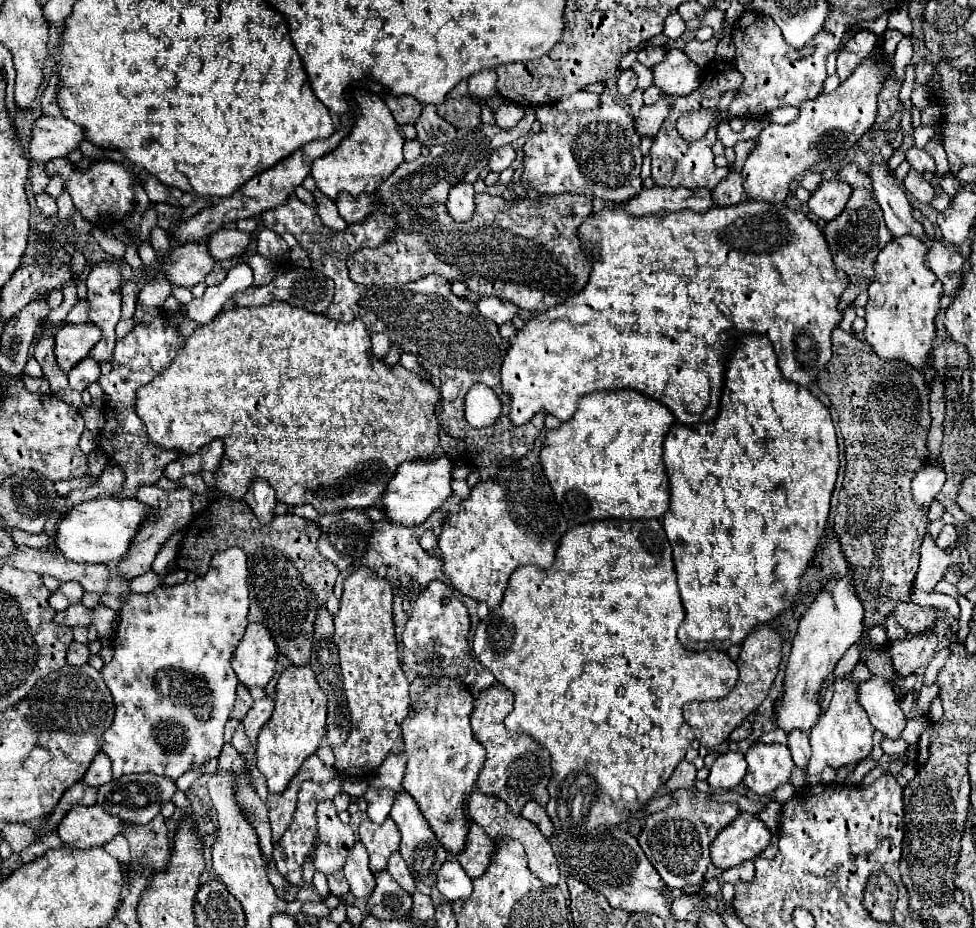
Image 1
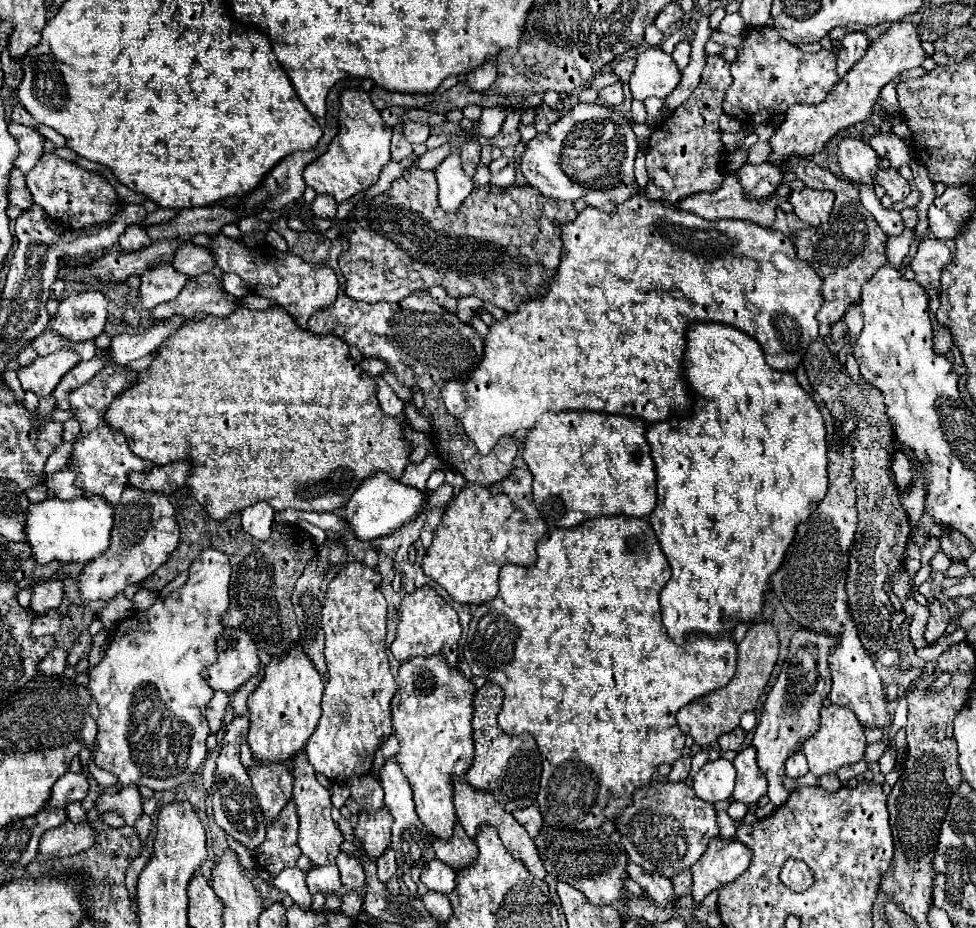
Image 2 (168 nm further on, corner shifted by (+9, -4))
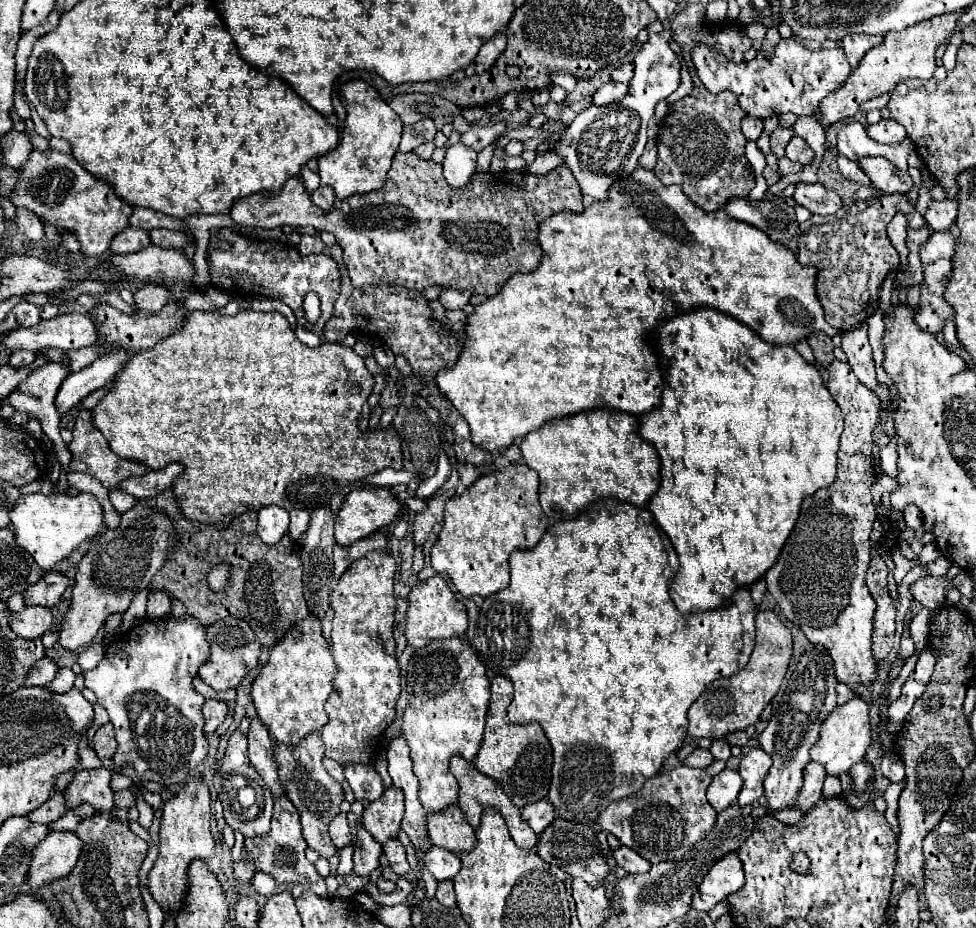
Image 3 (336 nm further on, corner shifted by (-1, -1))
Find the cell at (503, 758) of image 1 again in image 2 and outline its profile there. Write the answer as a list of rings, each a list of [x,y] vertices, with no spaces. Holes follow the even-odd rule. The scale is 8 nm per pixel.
[[[484,683],[474,697],[474,759],[472,767],[466,773],[466,781],[480,791],[488,791],[494,795],[494,799],[512,813],[518,807],[530,807],[536,805],[536,793],[540,785],[540,773],[542,773],[542,759],[540,751],[536,747],[536,741],[532,735],[524,733],[518,737],[502,733],[502,729],[496,723],[496,715],[502,705],[502,689],[494,683]]]

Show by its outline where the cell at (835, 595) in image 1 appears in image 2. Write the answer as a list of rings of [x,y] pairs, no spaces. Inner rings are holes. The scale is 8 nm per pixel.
[[[800,629],[788,649],[788,661],[784,663],[776,683],[772,685],[760,721],[754,729],[752,745],[756,749],[756,761],[768,781],[768,797],[780,807],[788,799],[788,791],[782,785],[784,779],[784,761],[794,755],[802,741],[810,739],[820,725],[820,709],[822,701],[830,693],[830,669],[828,669],[828,653],[830,647],[836,645],[836,637],[828,637],[826,633],[810,633],[808,629]]]

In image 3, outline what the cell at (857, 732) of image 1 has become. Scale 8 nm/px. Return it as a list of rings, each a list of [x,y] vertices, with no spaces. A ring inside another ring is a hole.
[[[852,698],[842,706],[836,706],[828,718],[822,722],[820,738],[810,748],[812,760],[820,762],[830,776],[840,776],[850,770],[852,764],[858,764],[864,760],[868,748],[872,744],[872,728],[870,728],[870,714],[868,704],[862,698]]]

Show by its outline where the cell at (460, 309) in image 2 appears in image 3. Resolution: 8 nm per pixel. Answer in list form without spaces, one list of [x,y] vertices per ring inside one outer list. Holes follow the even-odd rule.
[[[446,288],[442,294],[440,294],[440,302],[446,310],[460,310],[464,308],[472,298],[472,292],[468,290],[456,290],[456,288]]]

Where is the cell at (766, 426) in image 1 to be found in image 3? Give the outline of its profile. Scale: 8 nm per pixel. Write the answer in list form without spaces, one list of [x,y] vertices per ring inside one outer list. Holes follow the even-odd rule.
[[[698,308],[692,312],[680,314],[676,318],[670,318],[670,322],[662,322],[662,326],[656,328],[656,348],[660,350],[660,358],[668,360],[668,368],[666,368],[666,388],[662,394],[660,410],[640,416],[640,436],[652,442],[660,454],[662,482],[660,482],[660,490],[652,496],[648,506],[656,522],[660,524],[660,528],[668,534],[680,558],[680,570],[676,574],[676,580],[670,586],[670,594],[676,608],[688,614],[718,610],[726,606],[740,588],[750,588],[756,580],[760,580],[766,574],[770,566],[776,564],[780,550],[784,548],[800,516],[800,506],[804,498],[812,496],[820,488],[830,486],[836,480],[836,452],[838,452],[838,440],[842,434],[842,414],[836,402],[832,402],[828,388],[824,388],[818,370],[810,366],[794,348],[772,346],[764,342],[756,332],[752,332],[748,326],[744,326],[742,322],[738,322],[736,318],[724,312],[718,312],[712,308]]]

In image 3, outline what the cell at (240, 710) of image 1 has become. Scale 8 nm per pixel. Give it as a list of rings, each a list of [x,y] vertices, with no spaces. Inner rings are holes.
[[[206,700],[204,702],[204,720],[206,720],[206,734],[212,734],[230,714],[230,706],[226,700]]]

